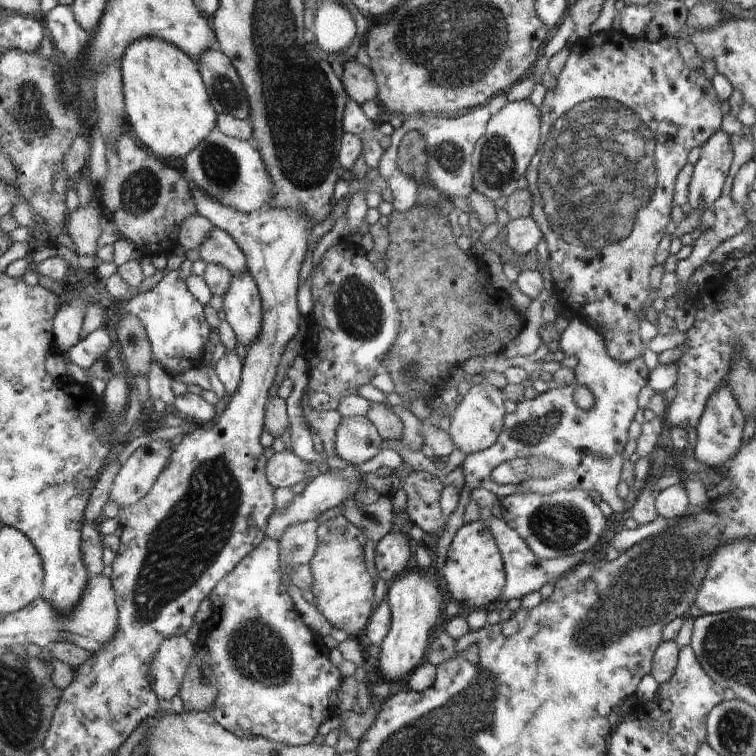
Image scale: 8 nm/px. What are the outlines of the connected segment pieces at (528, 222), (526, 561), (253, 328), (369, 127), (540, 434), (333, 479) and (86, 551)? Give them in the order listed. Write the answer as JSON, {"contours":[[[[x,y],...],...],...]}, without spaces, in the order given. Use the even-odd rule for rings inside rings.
{"contours":[[[[531,216],[516,220],[511,219],[505,228],[507,246],[518,255],[534,250],[543,237],[540,227]]],[[[492,515],[484,524],[489,533],[494,537],[495,543],[501,552],[505,573],[506,584],[502,590],[501,598],[497,601],[503,605],[511,598],[524,598],[530,591],[539,591],[547,582],[553,583],[562,574],[568,572],[576,562],[580,562],[580,554],[557,559],[541,559],[530,550],[524,539],[504,519]]],[[[246,271],[231,275],[229,289],[223,296],[223,310],[228,324],[232,327],[236,339],[245,348],[255,341],[263,321],[262,301],[252,275]]],[[[350,98],[346,101],[343,110],[343,130],[360,138],[368,170],[376,170],[385,151],[379,143],[381,135],[372,119],[366,117],[361,105]]],[[[572,318],[560,334],[559,348],[574,353],[578,364],[574,370],[575,384],[548,389],[533,400],[524,399],[516,412],[506,414],[498,440],[487,449],[470,453],[461,463],[465,484],[471,489],[486,488],[498,498],[516,491],[534,491],[550,494],[557,490],[580,487],[586,492],[596,490],[601,500],[610,504],[613,512],[628,512],[628,504],[620,498],[616,486],[624,466],[622,452],[629,440],[628,429],[638,410],[638,394],[648,384],[648,367],[643,355],[624,362],[608,354],[604,337],[578,318]],[[577,386],[588,387],[594,397],[592,408],[582,410],[574,400]],[[545,457],[559,462],[560,468],[547,479],[526,479],[519,485],[501,485],[494,482],[492,471],[512,459]]],[[[348,465],[341,472],[334,472],[330,469],[327,474],[318,475],[315,480],[308,483],[305,489],[297,494],[294,497],[294,500],[286,505],[281,511],[275,508],[271,512],[265,526],[265,538],[279,541],[290,525],[317,519],[321,513],[329,508],[340,506],[348,497],[354,497],[354,494],[359,487],[366,485],[366,483],[360,480],[360,475],[363,474],[356,470],[353,465]]],[[[84,524],[80,530],[80,552],[90,576],[102,573],[103,539],[98,524]]]]}

